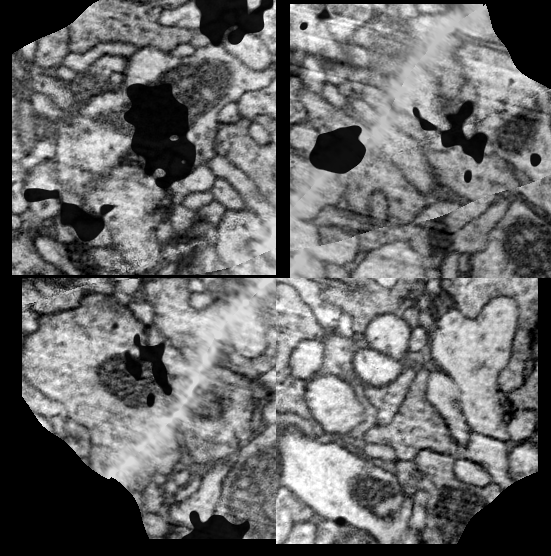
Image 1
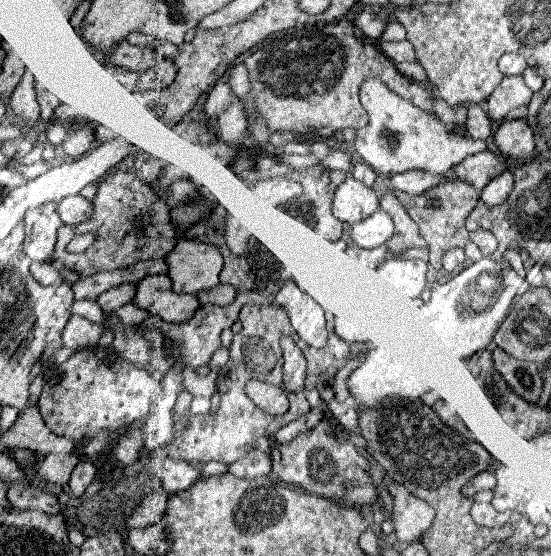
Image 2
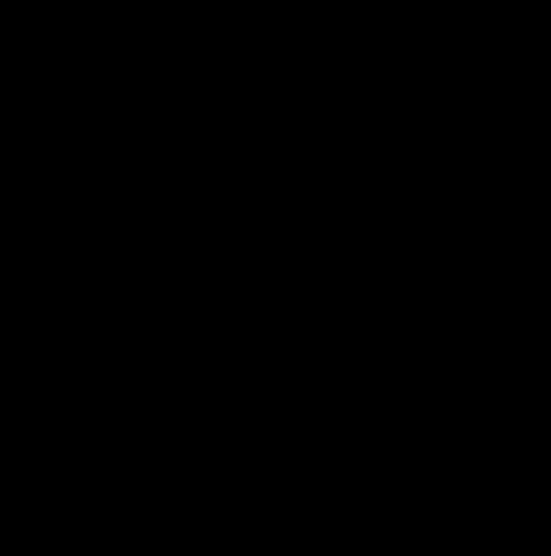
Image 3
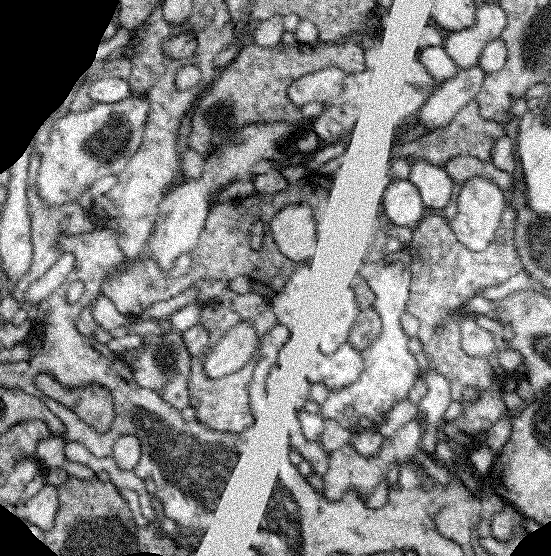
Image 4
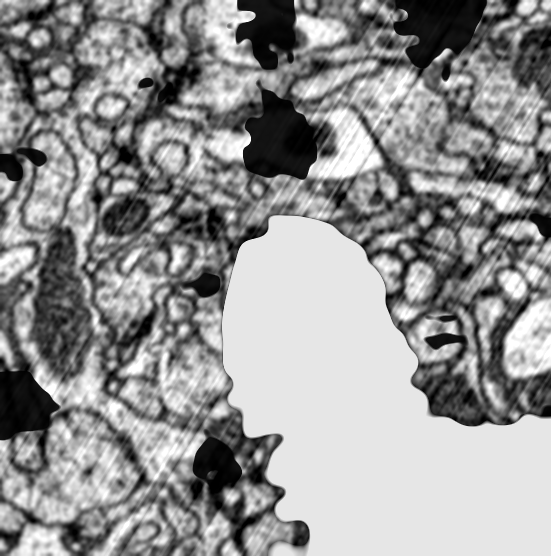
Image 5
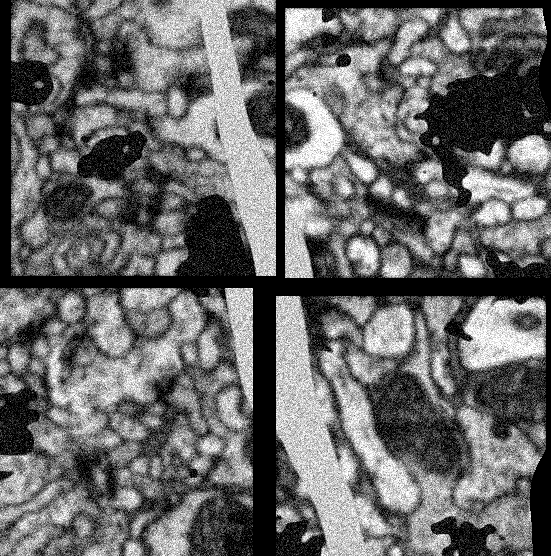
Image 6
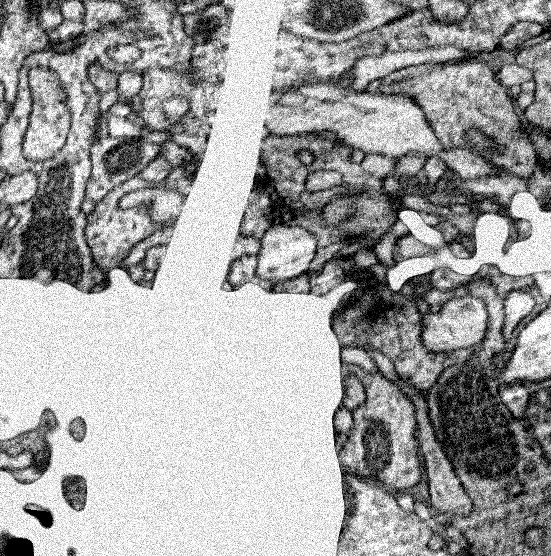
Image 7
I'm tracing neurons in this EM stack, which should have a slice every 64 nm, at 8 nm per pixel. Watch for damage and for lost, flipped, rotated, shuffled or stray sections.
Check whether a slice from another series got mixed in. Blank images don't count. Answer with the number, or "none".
none

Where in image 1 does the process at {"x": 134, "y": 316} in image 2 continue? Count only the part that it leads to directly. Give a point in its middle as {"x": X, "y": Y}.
{"x": 211, "y": 214}

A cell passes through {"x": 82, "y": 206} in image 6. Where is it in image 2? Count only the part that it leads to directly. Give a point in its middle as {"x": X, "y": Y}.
{"x": 41, "y": 224}

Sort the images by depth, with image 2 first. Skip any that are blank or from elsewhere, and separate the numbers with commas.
2, 1, 4, 7, 5, 6

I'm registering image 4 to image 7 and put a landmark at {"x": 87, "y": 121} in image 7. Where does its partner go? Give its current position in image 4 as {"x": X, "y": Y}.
{"x": 111, "y": 363}

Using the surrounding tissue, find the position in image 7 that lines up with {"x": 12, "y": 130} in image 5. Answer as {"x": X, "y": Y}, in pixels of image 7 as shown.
{"x": 18, "y": 60}

